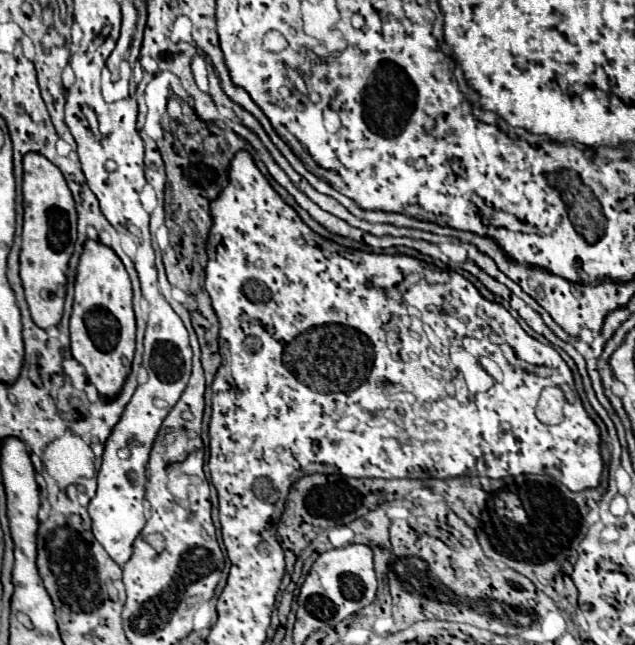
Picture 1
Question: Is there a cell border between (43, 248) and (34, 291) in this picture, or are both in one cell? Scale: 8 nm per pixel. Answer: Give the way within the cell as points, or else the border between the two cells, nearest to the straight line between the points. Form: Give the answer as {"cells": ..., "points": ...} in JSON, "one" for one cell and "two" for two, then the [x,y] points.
{"cells":"one","points":[[37,269]]}

